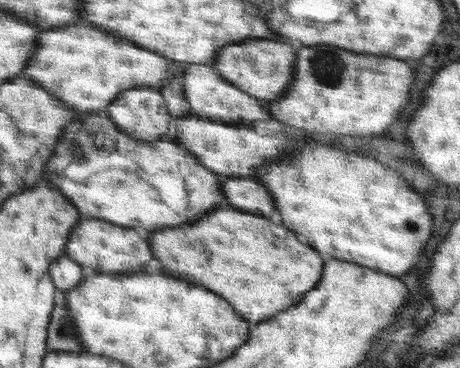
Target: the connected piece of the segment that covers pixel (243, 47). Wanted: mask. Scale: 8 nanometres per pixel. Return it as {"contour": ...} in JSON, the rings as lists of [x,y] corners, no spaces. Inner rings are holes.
{"contour":[[[252,38],[238,44],[228,44],[218,50],[211,66],[217,73],[240,90],[265,102],[278,100],[286,94],[294,80],[297,50],[288,43],[277,40]]]}

